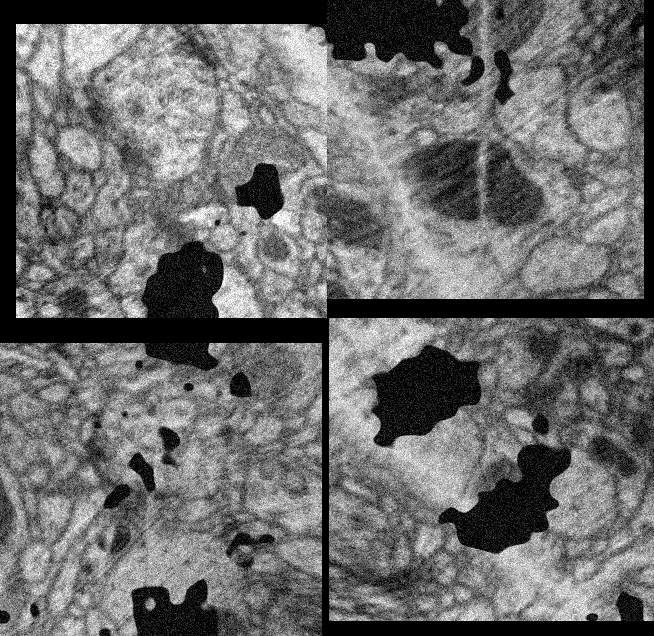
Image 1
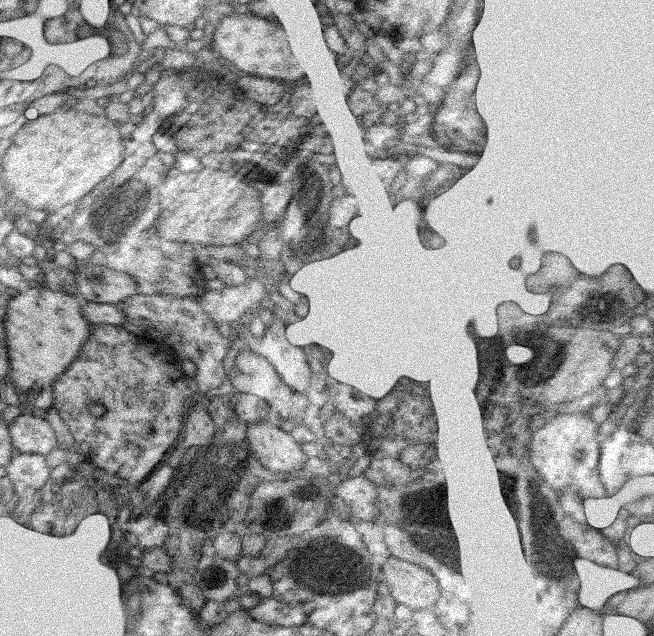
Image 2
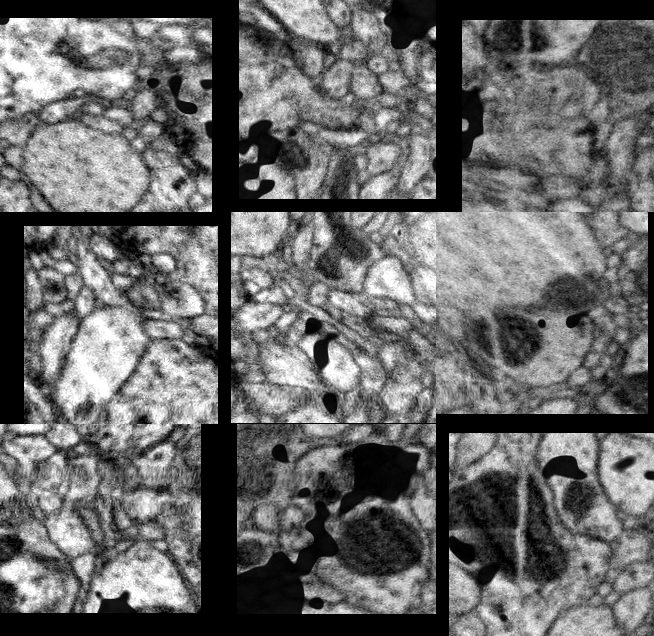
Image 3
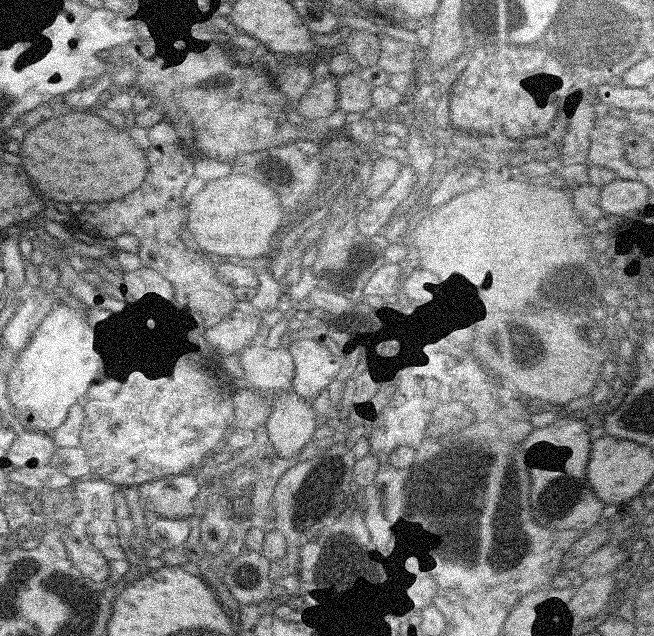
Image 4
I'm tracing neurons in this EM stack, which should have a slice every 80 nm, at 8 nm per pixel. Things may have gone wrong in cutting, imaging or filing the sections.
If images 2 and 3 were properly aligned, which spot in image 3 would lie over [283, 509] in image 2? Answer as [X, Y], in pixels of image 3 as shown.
[337, 480]

